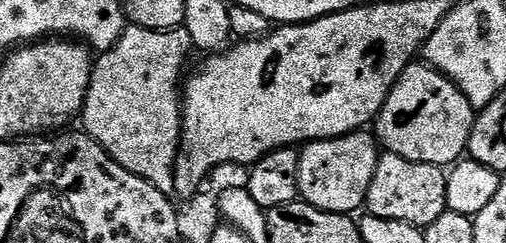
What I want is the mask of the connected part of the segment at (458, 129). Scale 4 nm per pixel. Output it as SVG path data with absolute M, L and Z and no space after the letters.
M428 64L417 65L407 67L391 88L375 119L375 134L388 153L449 168L469 149L475 111L453 81Z

